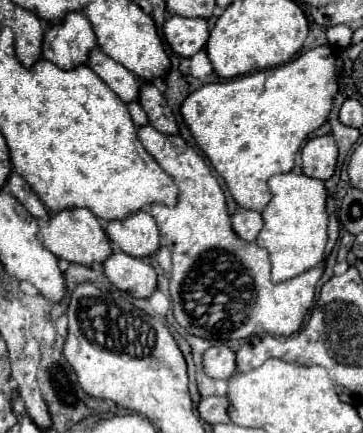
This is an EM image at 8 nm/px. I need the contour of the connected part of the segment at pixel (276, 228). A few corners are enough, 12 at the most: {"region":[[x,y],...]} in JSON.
{"region":[[285,173],[257,245],[271,281],[293,279],[325,257],[327,189]]}

